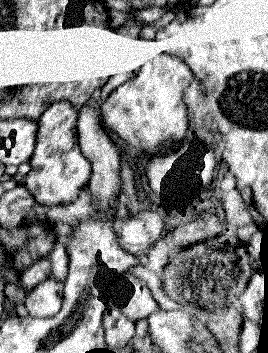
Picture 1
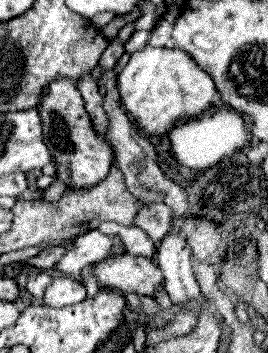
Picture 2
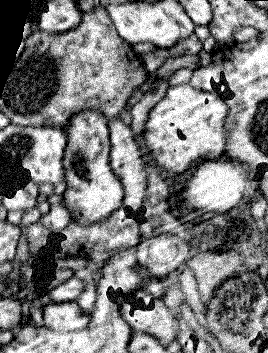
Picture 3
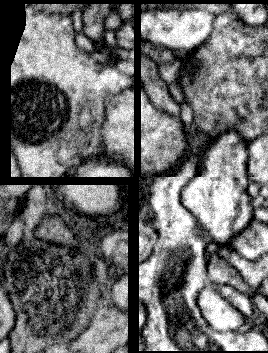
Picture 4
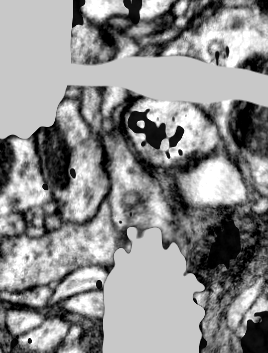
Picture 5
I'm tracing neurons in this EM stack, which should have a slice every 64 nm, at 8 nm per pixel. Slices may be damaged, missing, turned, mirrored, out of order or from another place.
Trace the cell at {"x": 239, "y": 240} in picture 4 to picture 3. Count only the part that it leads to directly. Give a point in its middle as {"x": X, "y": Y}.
{"x": 59, "y": 217}

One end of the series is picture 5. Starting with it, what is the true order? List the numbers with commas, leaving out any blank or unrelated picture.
5, 2, 3, 1, 4

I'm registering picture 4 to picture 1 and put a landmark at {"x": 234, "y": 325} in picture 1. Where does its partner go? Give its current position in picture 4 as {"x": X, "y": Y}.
{"x": 18, "y": 340}

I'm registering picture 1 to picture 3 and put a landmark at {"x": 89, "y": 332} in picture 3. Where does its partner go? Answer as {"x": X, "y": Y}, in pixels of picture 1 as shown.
{"x": 66, "y": 316}

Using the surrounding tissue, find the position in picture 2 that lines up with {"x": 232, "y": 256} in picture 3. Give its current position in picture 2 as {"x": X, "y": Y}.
{"x": 223, "y": 206}

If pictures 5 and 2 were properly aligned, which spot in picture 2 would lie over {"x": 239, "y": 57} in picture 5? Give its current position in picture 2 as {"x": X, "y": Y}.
{"x": 234, "y": 48}

